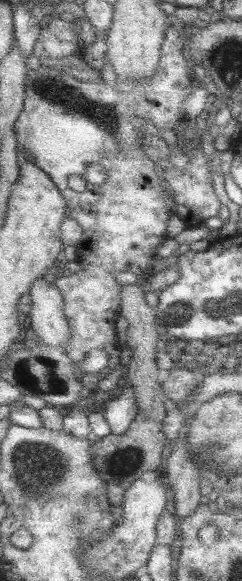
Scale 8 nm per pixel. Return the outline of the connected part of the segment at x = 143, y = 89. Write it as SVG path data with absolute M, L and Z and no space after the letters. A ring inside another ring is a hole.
M174 24L168 30L168 38L164 42L164 58L160 64L160 70L154 78L150 80L124 80L120 78L118 84L104 86L104 82L90 84L90 82L80 82L74 76L60 74L56 70L50 70L46 66L40 66L38 70L28 72L28 98L24 104L24 112L16 122L16 134L20 138L20 154L26 154L34 164L38 164L42 170L46 170L52 180L60 186L64 196L68 198L70 206L70 216L82 224L84 228L84 238L76 246L78 248L78 262L84 270L76 274L60 274L58 280L54 282L64 298L66 298L66 316L72 328L72 338L66 346L66 356L74 364L82 364L88 354L102 350L108 352L110 356L110 368L102 374L86 374L82 378L84 390L98 392L98 382L104 380L106 374L110 374L118 364L120 364L120 352L122 346L118 344L118 334L116 334L116 320L120 318L122 310L122 290L116 282L116 276L120 272L132 272L140 278L140 282L146 282L148 278L148 268L152 260L156 258L158 248L162 242L168 238L168 220L170 220L170 208L166 206L166 198L162 192L162 182L164 176L158 174L158 164L144 152L144 140L148 130L162 134L166 140L172 140L178 132L188 132L190 126L184 122L182 114L182 102L186 96L194 92L192 88L192 64L186 58L186 34L180 32L180 28ZM90 164L100 164L108 172L108 180L102 186L92 186L86 184L86 192L76 192L68 186L70 176L80 176L84 178L84 172Z

